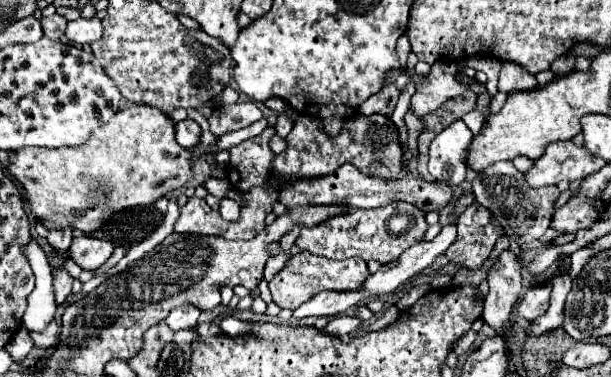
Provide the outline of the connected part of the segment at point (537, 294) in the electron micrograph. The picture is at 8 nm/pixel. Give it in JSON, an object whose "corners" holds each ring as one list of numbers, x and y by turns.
{"corners":[[551,283,531,287,525,293,523,301,519,303,517,315,523,317,523,319,529,319,529,321,541,317,547,311,547,307,549,307,549,293,551,293]]}

